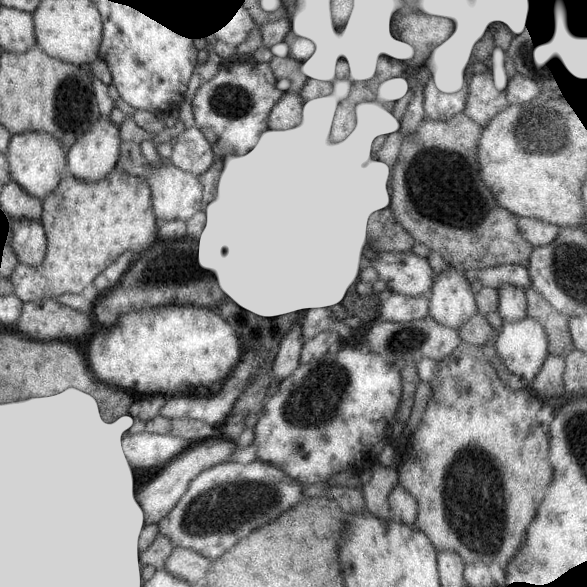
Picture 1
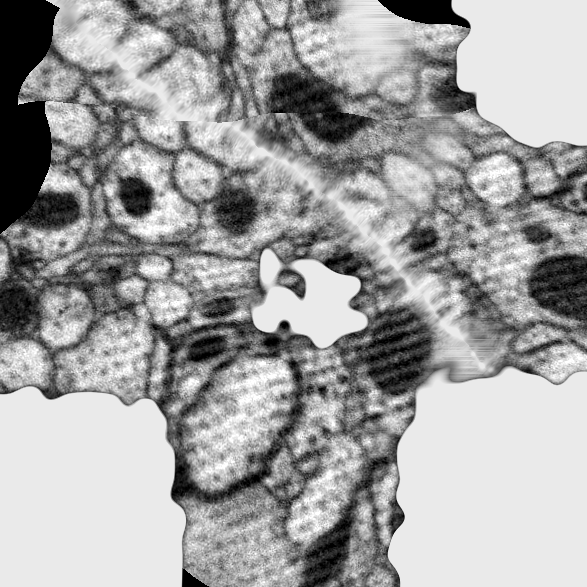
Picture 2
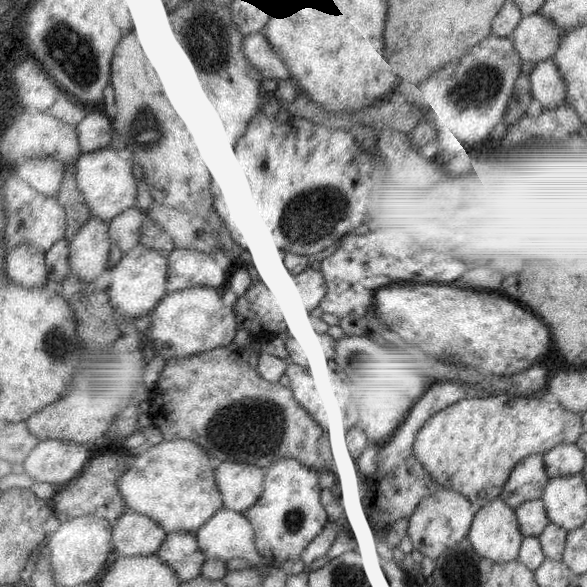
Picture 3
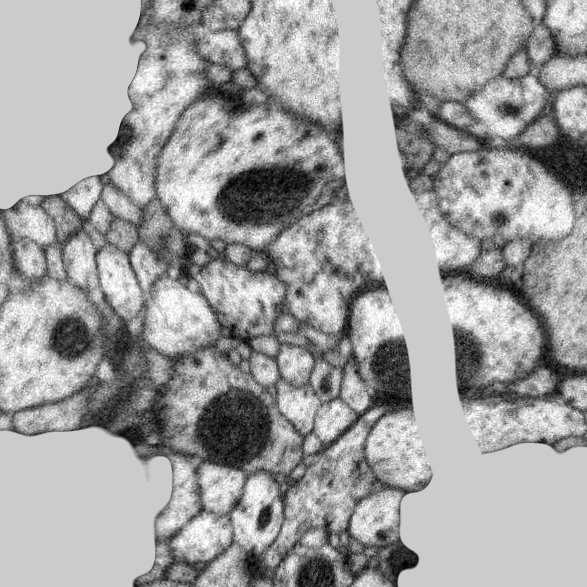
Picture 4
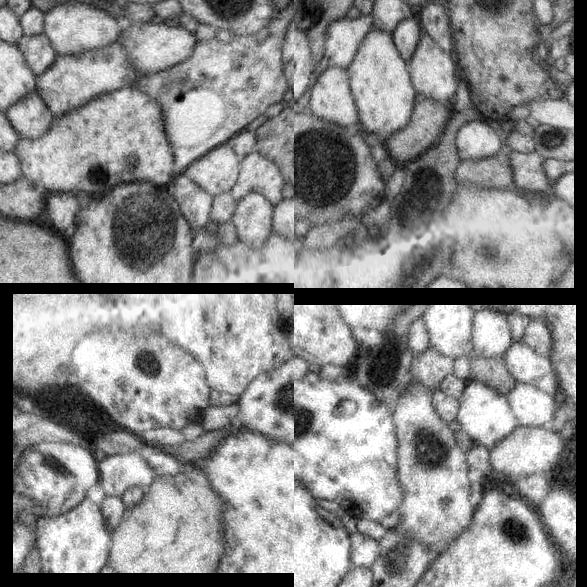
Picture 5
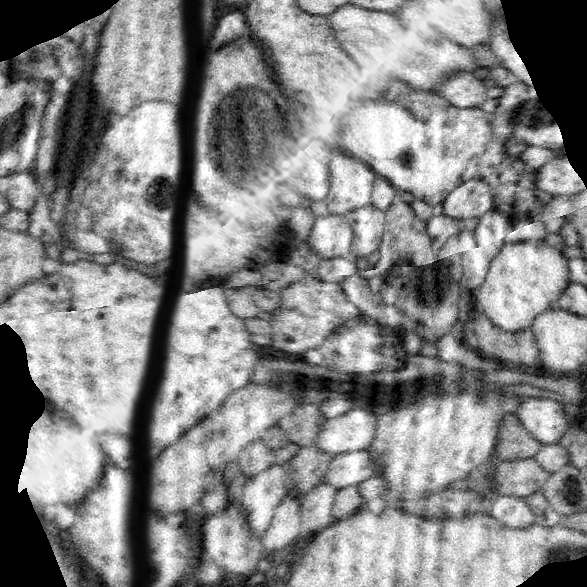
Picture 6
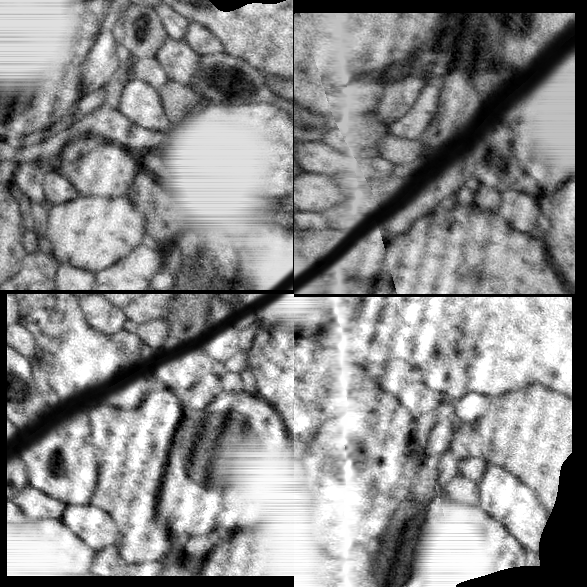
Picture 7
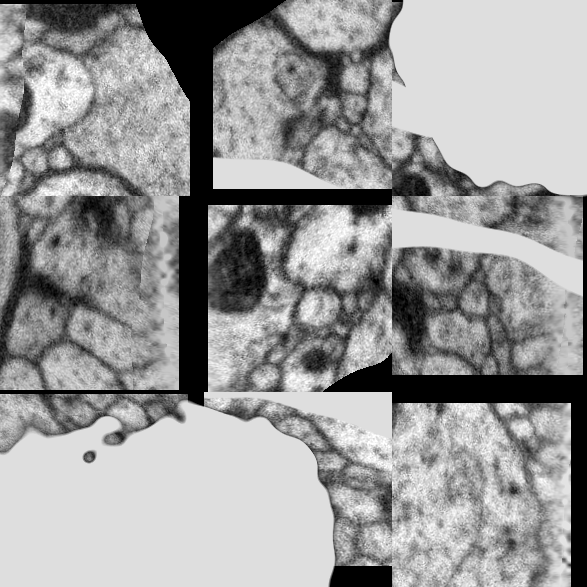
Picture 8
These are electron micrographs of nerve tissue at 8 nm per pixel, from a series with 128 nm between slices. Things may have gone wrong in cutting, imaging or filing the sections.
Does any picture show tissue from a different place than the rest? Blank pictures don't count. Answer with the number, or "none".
none

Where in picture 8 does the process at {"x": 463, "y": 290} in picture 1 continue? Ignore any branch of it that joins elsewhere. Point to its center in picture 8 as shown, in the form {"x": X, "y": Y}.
{"x": 130, "y": 419}

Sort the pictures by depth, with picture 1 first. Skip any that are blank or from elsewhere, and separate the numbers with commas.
1, 2, 3, 4, 5, 6, 7, 8

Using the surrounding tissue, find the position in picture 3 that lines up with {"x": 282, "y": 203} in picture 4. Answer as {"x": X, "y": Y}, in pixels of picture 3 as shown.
{"x": 324, "y": 226}

